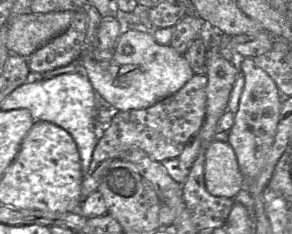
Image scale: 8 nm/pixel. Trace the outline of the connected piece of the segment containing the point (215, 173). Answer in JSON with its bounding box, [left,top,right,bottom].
[204,140,244,198]

